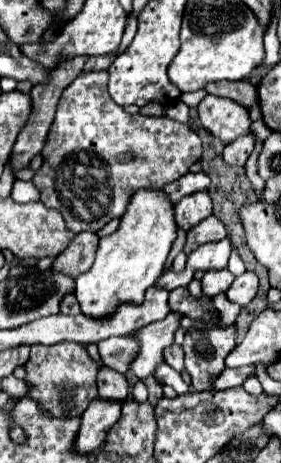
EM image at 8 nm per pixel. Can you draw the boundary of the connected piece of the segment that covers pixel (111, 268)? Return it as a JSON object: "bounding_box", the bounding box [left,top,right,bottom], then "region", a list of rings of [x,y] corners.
{"bounding_box":[75,188,177,316],"region":[[[163,188],[137,190],[129,200],[125,214],[121,216],[119,228],[99,240],[97,258],[85,274],[77,278],[75,294],[81,304],[81,312],[87,316],[109,316],[121,302],[143,300],[143,294],[161,276],[163,264],[177,238],[177,224],[173,218],[173,202],[167,198]]]}

